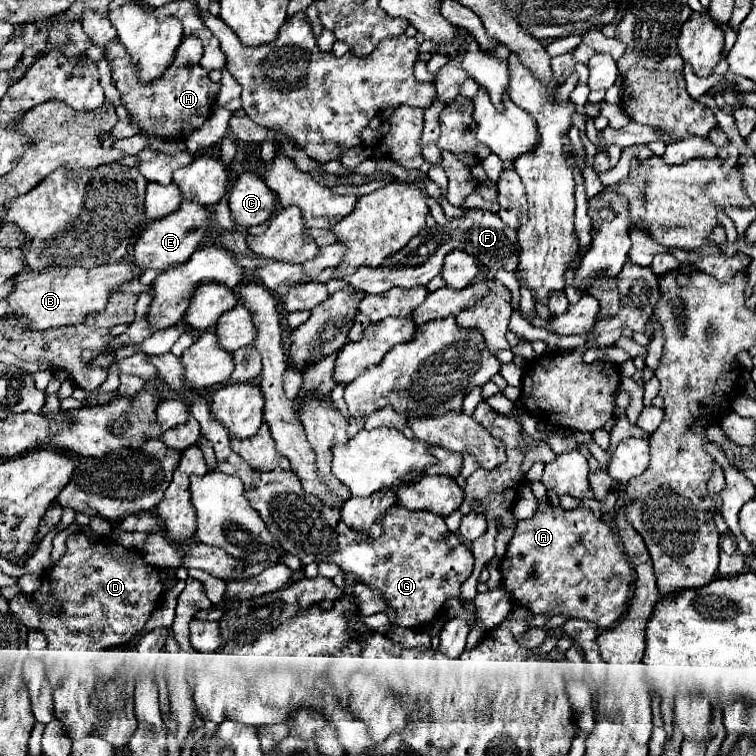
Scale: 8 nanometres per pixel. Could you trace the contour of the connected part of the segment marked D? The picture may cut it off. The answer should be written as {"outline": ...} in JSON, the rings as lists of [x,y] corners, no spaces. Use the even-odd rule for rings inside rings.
{"outline":[[[71,534],[67,552],[43,576],[41,588],[23,598],[23,592],[9,600],[13,614],[29,630],[43,632],[47,642],[105,650],[129,644],[153,614],[163,592],[159,570],[149,566],[137,550],[127,550],[115,542],[91,544],[85,534]],[[117,614],[117,616],[109,616]]]}

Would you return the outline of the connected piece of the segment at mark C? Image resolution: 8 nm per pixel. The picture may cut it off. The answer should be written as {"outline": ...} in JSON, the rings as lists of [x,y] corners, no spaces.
{"outline":[[[243,172],[229,194],[231,218],[243,228],[263,224],[275,212],[275,194],[257,172]]]}

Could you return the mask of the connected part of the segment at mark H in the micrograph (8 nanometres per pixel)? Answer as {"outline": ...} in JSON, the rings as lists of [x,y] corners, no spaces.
{"outline":[[[183,36],[181,44],[177,46],[175,60],[165,70],[165,74],[153,82],[141,82],[137,78],[137,68],[129,60],[127,50],[117,40],[105,46],[105,56],[111,60],[113,68],[113,84],[121,92],[121,102],[129,112],[131,124],[139,128],[139,134],[161,140],[181,140],[201,128],[201,124],[211,116],[221,90],[221,82],[215,84],[209,80],[207,70],[203,70],[199,64],[201,54],[201,42],[197,38]]]}

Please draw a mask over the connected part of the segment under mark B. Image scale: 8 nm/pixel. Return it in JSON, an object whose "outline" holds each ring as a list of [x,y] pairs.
{"outline":[[[127,256],[117,262],[101,264],[89,270],[79,266],[73,266],[73,268],[51,266],[51,268],[45,268],[43,272],[23,270],[15,278],[15,284],[17,284],[15,290],[9,294],[9,304],[11,304],[9,314],[19,314],[21,322],[37,330],[79,324],[85,320],[87,314],[105,310],[109,296],[119,292],[121,286],[131,282],[133,278],[137,278],[137,274],[133,270],[133,260]]]}

